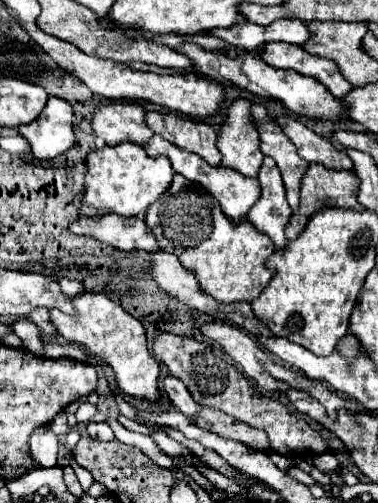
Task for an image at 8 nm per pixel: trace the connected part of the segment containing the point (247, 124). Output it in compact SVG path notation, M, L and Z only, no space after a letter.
M246 99L234 101L228 109L228 119L218 133L216 147L222 153L222 165L246 177L258 177L262 165L260 137L252 127L250 103Z

